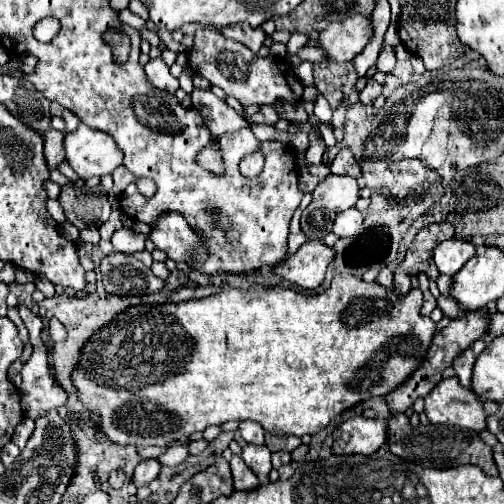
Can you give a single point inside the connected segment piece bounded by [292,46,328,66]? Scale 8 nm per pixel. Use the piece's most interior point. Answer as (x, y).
(309, 53)

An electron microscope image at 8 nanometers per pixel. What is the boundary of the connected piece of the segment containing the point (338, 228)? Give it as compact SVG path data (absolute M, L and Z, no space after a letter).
M350 208L350 210L340 212L340 214L336 216L332 232L334 232L338 238L348 238L348 236L354 236L360 226L362 226L362 214L360 214L360 210Z

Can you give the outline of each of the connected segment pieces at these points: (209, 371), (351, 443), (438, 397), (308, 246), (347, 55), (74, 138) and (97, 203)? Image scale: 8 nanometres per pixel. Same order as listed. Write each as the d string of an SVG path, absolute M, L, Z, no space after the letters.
M336 274L332 284L322 294L300 294L288 288L262 288L256 286L248 292L236 288L222 288L218 294L212 294L204 300L188 300L180 304L152 304L150 306L134 306L122 312L112 324L108 324L102 332L90 338L84 348L82 360L74 372L74 384L80 392L80 400L92 410L98 412L102 418L104 434L118 444L136 444L136 446L170 446L178 440L186 440L194 432L202 432L212 424L224 422L244 422L254 420L264 430L278 432L278 434L316 434L324 430L336 416L350 410L352 406L372 398L372 396L386 396L388 392L400 388L420 364L424 364L424 356L432 344L436 334L436 324L420 314L420 290L412 288L408 294L400 296L396 288L384 288L378 282L364 282L352 274Z
M348 418L334 430L334 454L372 454L388 442L384 418Z
M448 378L436 384L436 388L424 398L426 416L434 424L460 426L474 432L486 428L484 400L470 388L458 384L458 378Z
M320 240L306 242L298 248L296 254L288 256L280 266L276 266L272 274L294 286L314 290L322 284L326 268L332 262L332 258L334 250L322 244Z
M350 16L342 22L332 22L326 30L320 32L320 46L330 54L332 62L350 62L356 54L364 50L364 46L372 40L374 28L368 16Z
M78 124L78 130L66 134L64 140L66 162L74 168L80 178L112 174L122 164L122 152L118 150L112 136Z
M68 184L62 186L58 202L62 204L68 222L80 230L100 228L110 216L108 194L100 194L100 192L84 194Z

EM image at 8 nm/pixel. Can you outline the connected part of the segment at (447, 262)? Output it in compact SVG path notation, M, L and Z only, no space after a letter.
M446 240L434 248L434 262L440 274L454 276L472 256L476 254L476 246L470 240Z

